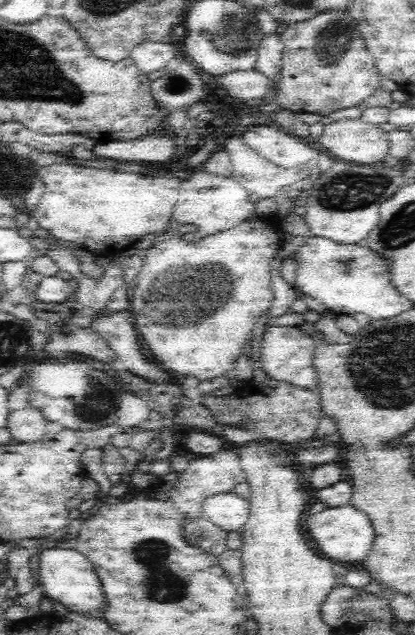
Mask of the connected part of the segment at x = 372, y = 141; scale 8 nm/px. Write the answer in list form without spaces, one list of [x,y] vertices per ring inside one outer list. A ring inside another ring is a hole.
[[[359,119],[326,125],[316,144],[335,159],[358,165],[382,164],[390,153],[388,129]]]

